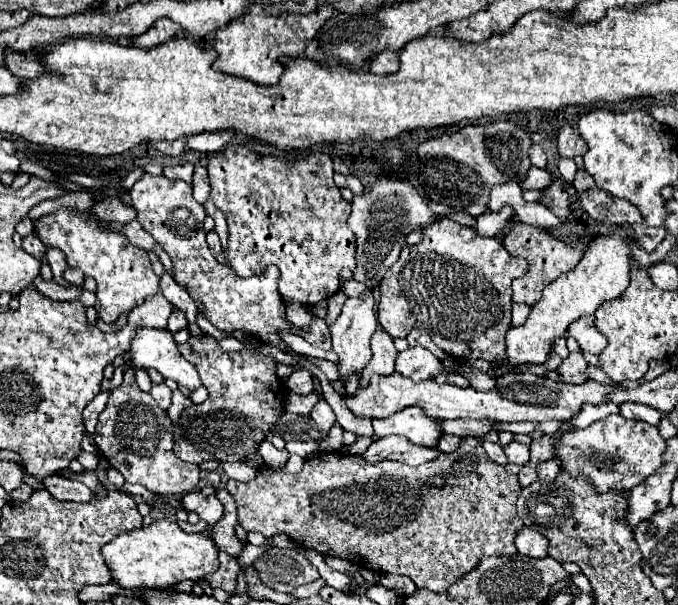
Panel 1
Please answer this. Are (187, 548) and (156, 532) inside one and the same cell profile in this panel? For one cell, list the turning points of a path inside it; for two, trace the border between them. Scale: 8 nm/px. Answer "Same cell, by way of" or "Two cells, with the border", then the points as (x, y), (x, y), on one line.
Same cell, by way of (186, 550)

